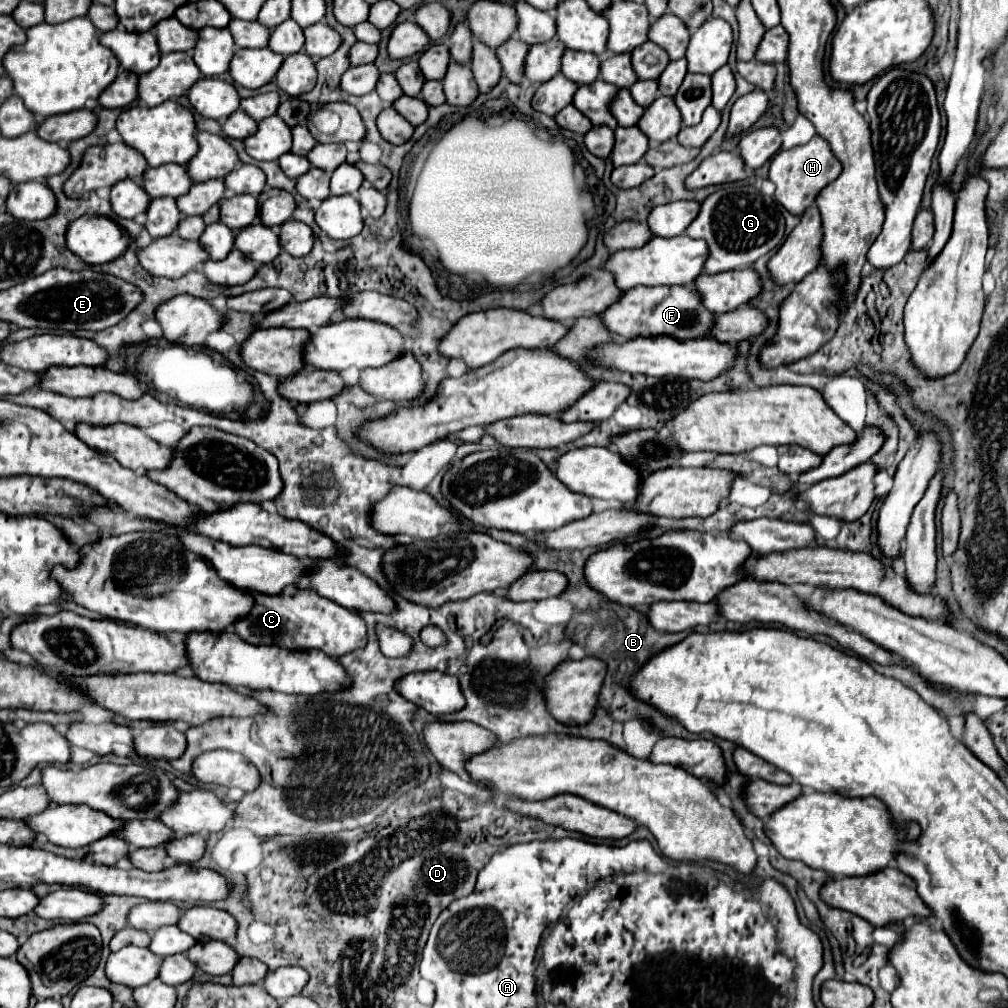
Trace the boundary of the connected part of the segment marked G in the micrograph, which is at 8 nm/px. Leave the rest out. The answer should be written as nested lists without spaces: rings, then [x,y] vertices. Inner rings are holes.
[[[731,184],[723,186],[701,202],[697,218],[687,226],[689,238],[703,238],[709,246],[709,258],[703,266],[705,274],[717,274],[735,268],[749,268],[757,258],[771,252],[785,234],[785,220],[781,206],[765,196],[755,186]]]

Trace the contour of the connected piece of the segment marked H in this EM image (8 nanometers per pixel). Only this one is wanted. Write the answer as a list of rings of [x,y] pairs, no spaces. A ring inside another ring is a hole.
[[[813,136],[807,144],[789,150],[779,150],[769,166],[769,180],[777,186],[775,200],[793,216],[801,216],[813,204],[815,194],[841,174],[841,164],[821,136]]]

